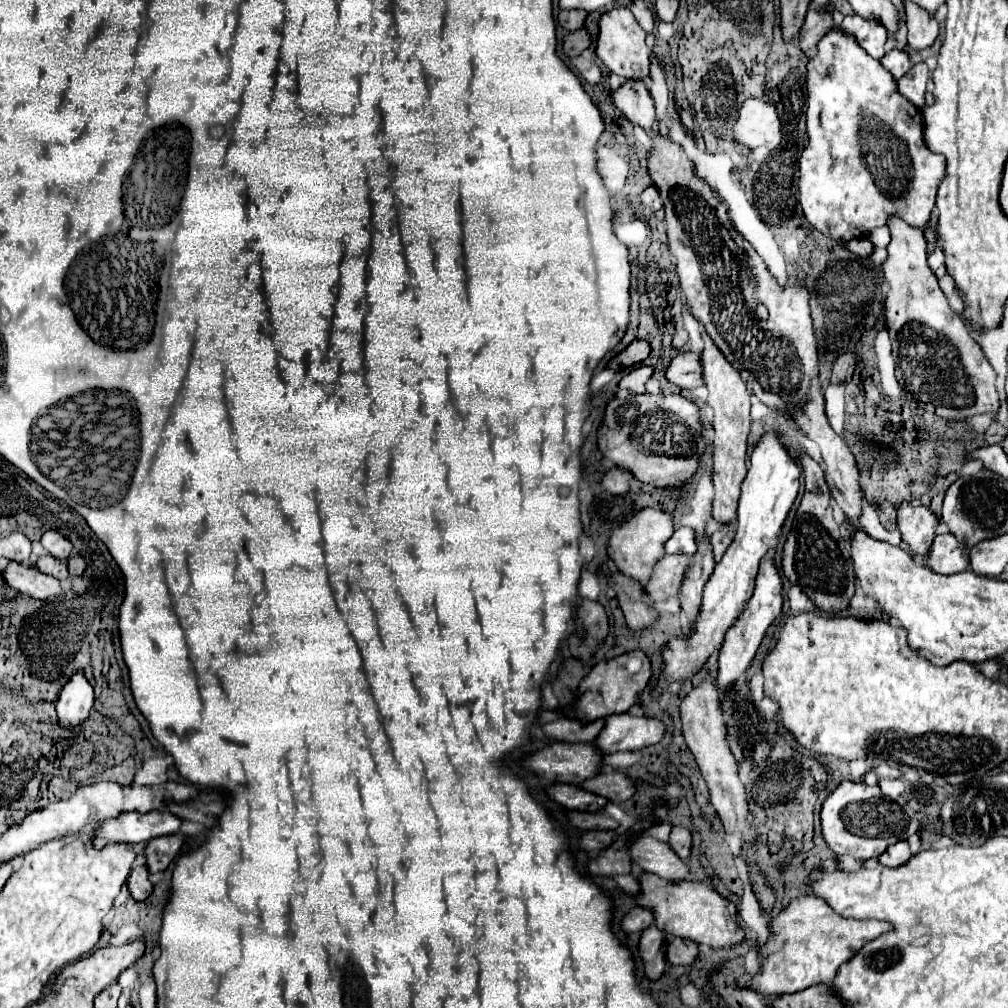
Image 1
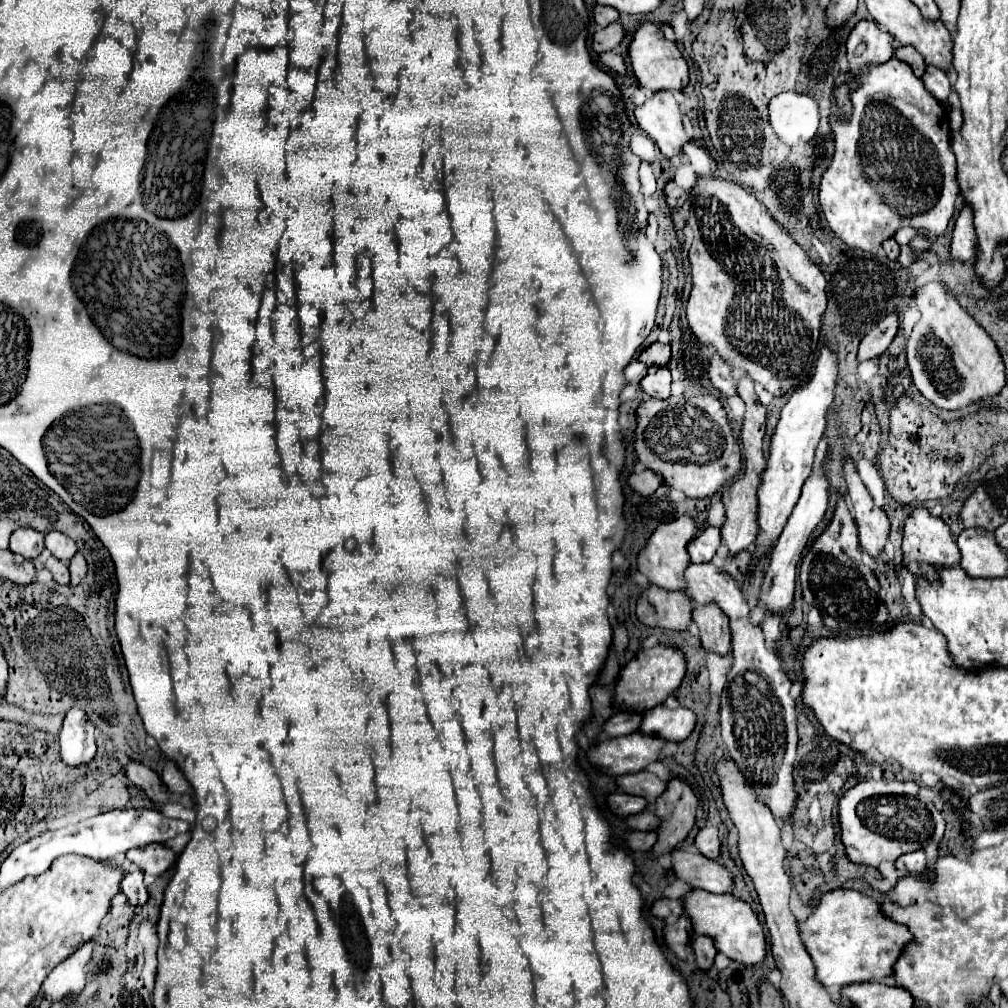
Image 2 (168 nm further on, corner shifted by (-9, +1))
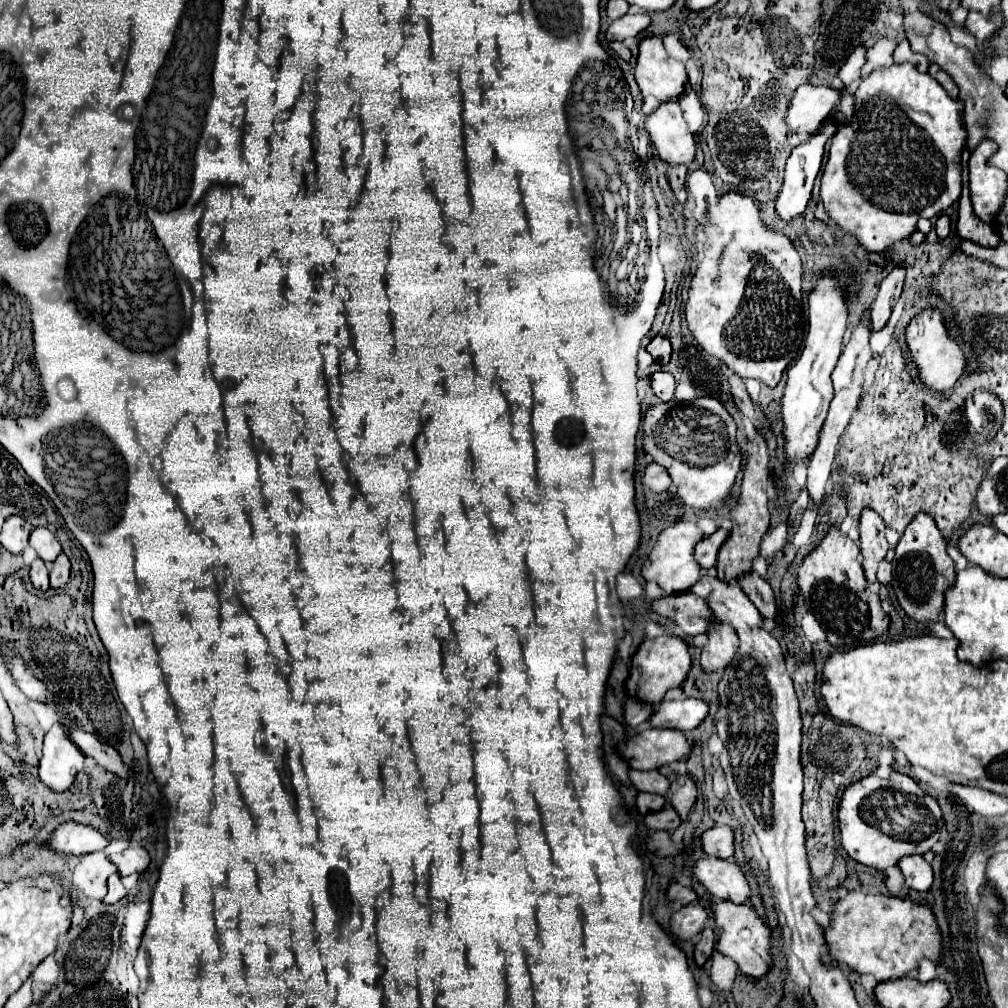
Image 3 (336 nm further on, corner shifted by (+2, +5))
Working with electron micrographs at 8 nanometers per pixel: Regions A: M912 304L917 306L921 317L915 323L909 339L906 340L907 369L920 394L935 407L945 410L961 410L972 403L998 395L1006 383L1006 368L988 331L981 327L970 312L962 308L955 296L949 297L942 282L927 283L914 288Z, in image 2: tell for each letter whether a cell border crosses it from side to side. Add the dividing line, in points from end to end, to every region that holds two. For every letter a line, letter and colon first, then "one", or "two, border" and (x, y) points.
A: one

